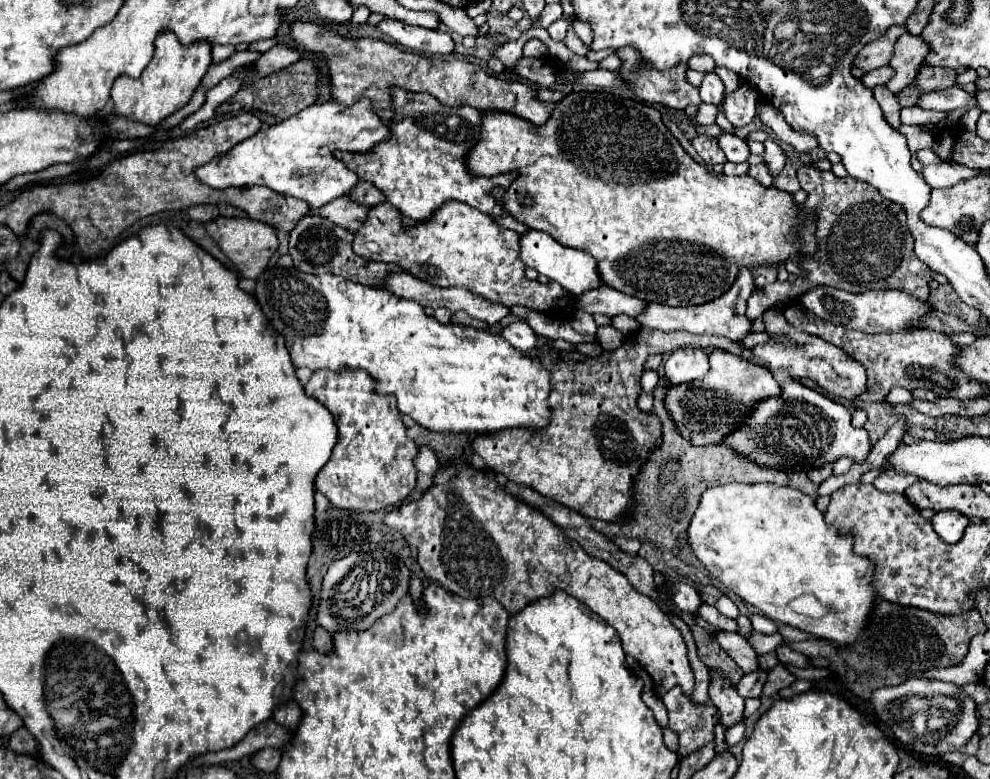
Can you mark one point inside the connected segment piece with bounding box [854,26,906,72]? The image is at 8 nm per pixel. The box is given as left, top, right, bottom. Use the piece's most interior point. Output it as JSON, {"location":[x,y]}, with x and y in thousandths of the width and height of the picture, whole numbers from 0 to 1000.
{"location":[885,69]}

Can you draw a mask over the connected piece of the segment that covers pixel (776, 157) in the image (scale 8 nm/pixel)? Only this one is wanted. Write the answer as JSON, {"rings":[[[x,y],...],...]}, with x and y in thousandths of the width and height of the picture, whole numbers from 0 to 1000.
{"rings":[[[774,180],[772,182],[772,187],[774,187],[774,198],[772,198],[772,208],[774,208],[774,213],[776,213],[776,218],[778,218],[778,226],[780,228],[784,228],[788,221],[790,221],[790,216],[792,216],[792,195],[790,195],[790,190],[782,182],[782,180]]]}

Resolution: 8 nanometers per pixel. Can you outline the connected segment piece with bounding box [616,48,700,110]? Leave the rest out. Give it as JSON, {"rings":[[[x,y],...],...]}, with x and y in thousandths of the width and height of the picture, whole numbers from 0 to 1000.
{"rings":[[[624,62],[622,69],[628,77],[626,90],[622,90],[624,98],[630,103],[632,113],[638,116],[648,131],[653,131],[653,134],[671,134],[671,136],[677,136],[677,139],[683,139],[683,141],[691,141],[695,134],[707,136],[705,113],[701,113],[693,103],[693,95],[691,95],[693,82],[685,85],[685,87],[679,87],[677,92],[661,92],[661,90],[657,90],[648,82],[648,72],[642,62]]]}

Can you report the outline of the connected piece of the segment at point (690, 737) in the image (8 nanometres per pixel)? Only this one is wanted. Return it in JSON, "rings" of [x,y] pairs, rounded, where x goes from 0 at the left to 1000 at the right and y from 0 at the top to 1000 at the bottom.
{"rings":[[[687,883],[673,888],[669,899],[675,909],[675,932],[687,945],[685,968],[689,973],[721,950],[719,929],[723,927],[725,911],[719,904],[703,904],[695,893],[691,893]]]}

